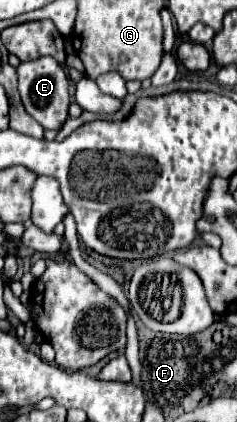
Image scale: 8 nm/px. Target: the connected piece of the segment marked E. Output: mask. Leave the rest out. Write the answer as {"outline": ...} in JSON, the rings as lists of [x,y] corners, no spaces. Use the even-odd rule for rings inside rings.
{"outline":[[[41,57],[35,61],[21,63],[17,67],[19,75],[19,93],[27,113],[43,127],[43,129],[61,129],[69,117],[69,77],[63,67],[53,57]]]}

